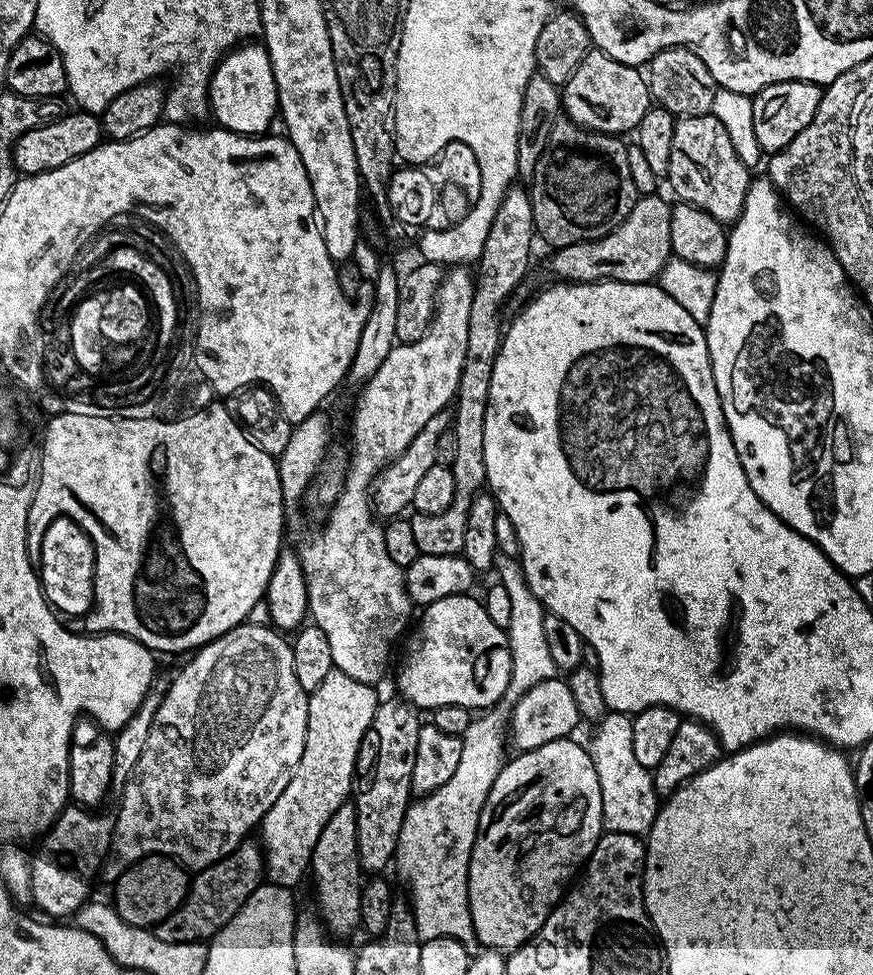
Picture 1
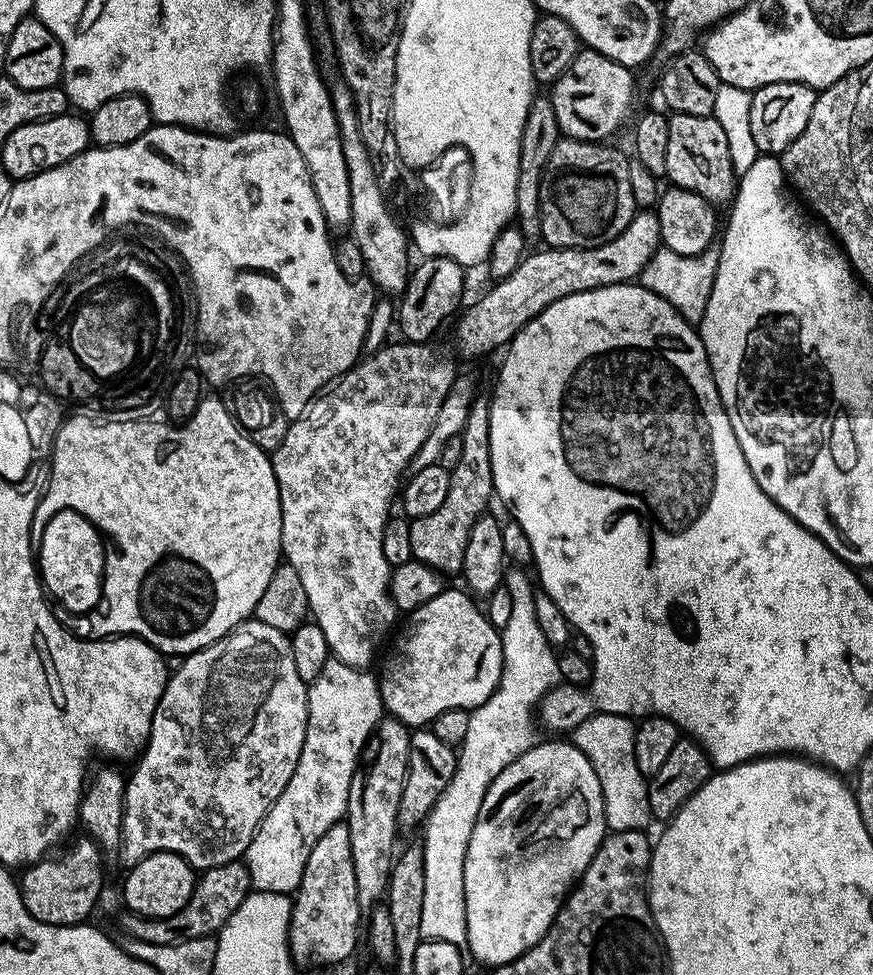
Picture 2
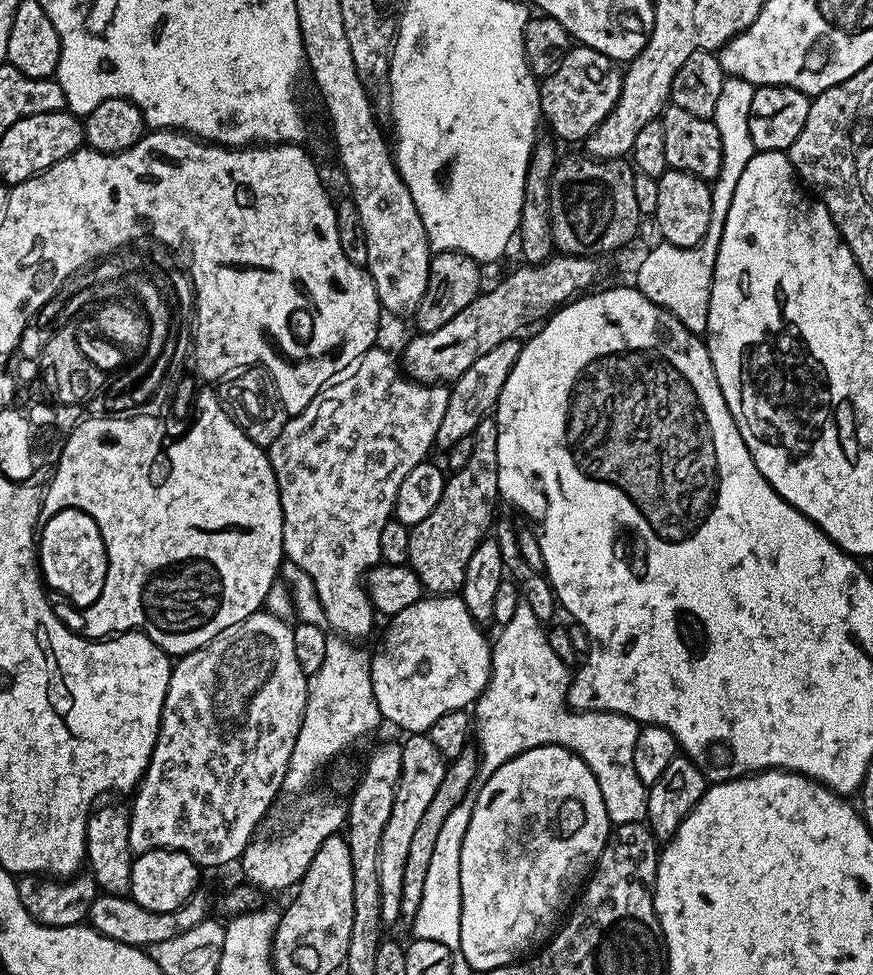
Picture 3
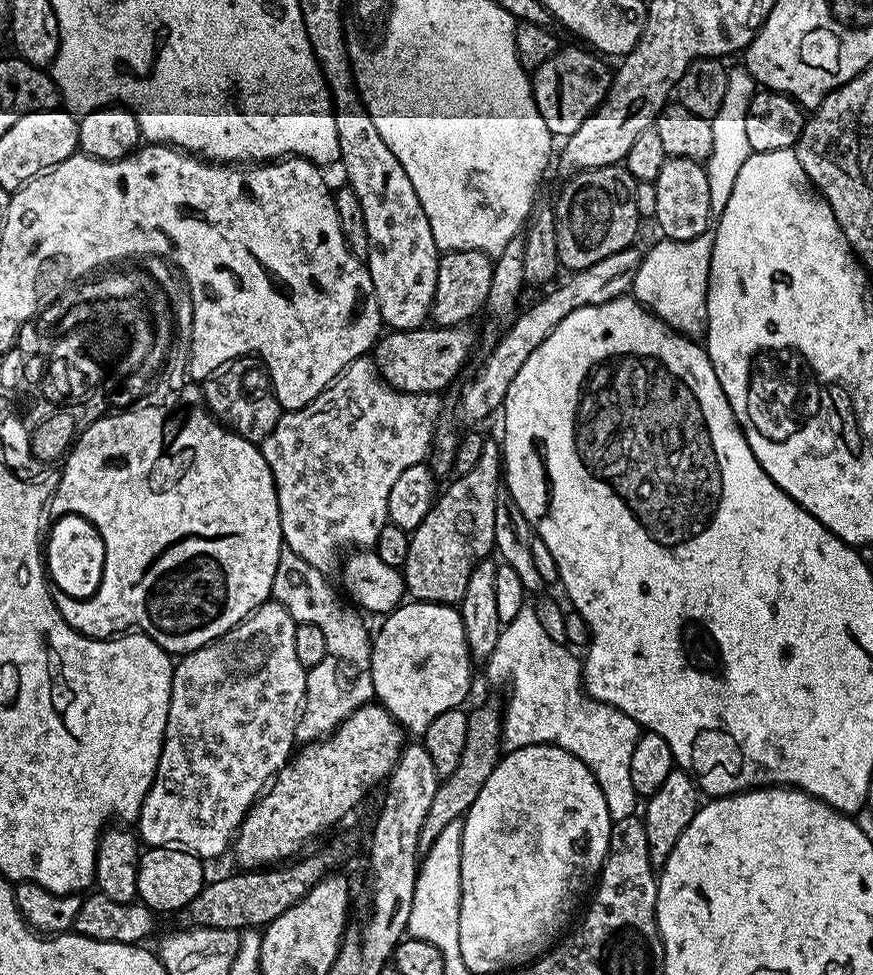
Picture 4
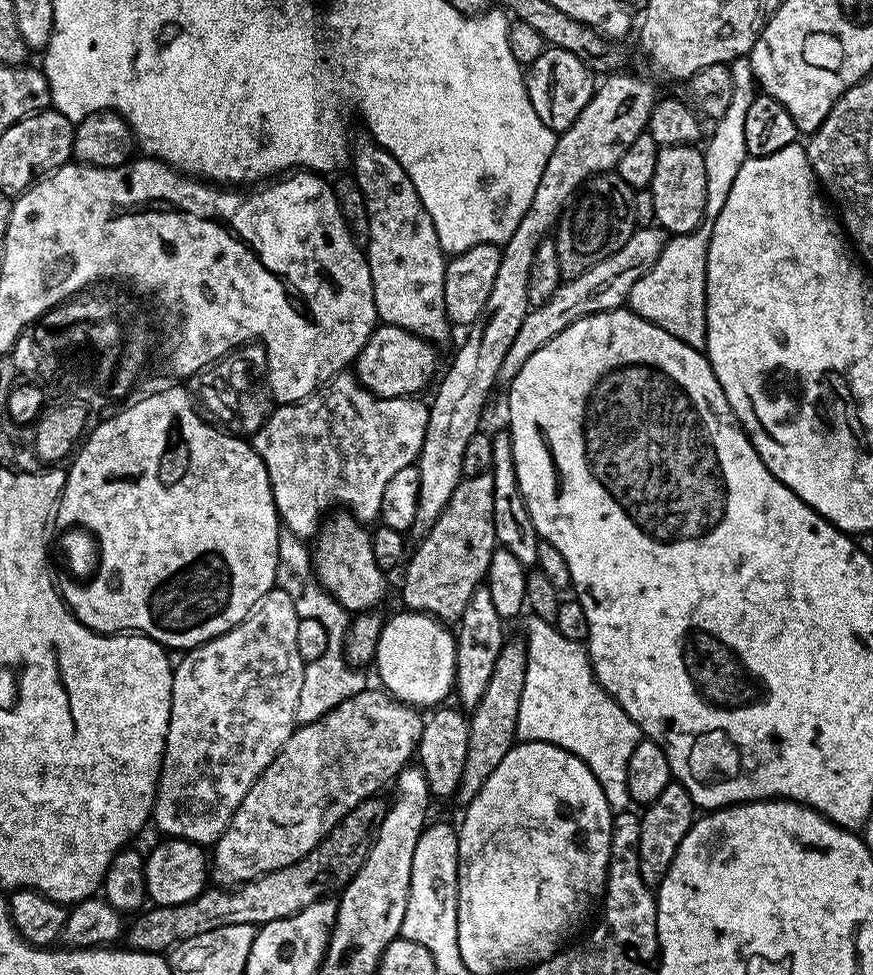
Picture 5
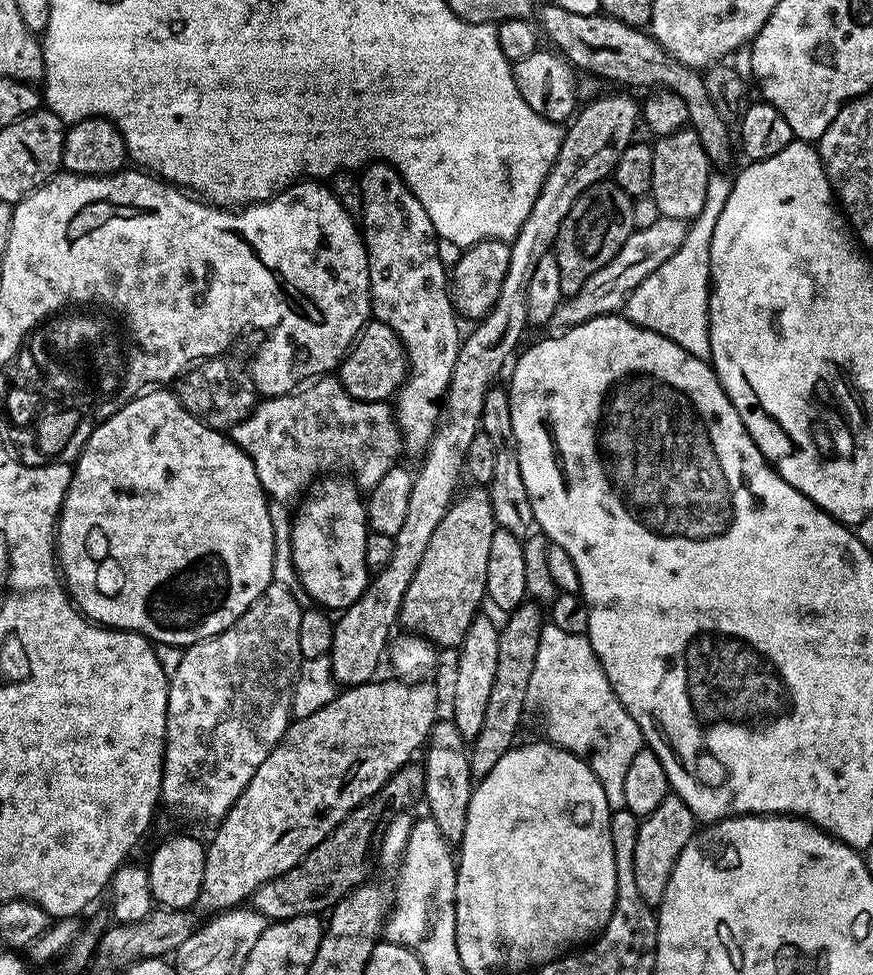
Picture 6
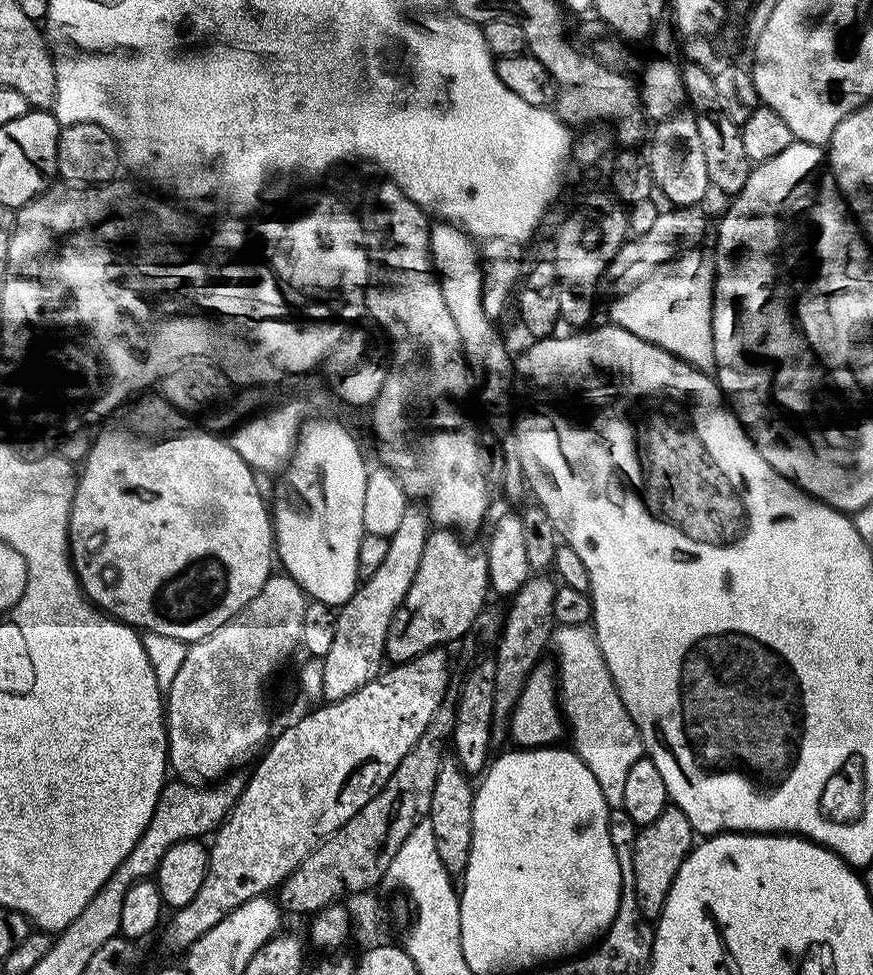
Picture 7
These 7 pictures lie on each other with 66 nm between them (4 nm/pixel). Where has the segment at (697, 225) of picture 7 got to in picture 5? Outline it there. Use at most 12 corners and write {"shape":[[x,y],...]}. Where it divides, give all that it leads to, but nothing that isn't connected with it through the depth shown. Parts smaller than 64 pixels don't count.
{"shape":[[637,227],[622,246],[529,311],[499,379],[574,322],[625,307],[661,263],[666,233]]}

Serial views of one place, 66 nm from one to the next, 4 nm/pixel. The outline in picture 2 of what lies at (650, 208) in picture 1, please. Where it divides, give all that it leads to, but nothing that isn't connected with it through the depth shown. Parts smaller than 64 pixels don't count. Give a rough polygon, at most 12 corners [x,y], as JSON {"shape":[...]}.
{"shape":[[640,210],[593,248],[529,251],[457,323],[457,350],[503,349],[546,306],[635,281],[661,246]]}

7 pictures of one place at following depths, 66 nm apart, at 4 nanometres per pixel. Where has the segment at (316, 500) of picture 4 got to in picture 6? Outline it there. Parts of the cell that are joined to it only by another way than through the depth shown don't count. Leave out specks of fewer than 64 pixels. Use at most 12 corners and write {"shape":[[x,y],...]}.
{"shape":[[325,374],[261,399],[230,438],[265,493],[299,501],[349,468],[371,490],[397,467],[384,402]]}

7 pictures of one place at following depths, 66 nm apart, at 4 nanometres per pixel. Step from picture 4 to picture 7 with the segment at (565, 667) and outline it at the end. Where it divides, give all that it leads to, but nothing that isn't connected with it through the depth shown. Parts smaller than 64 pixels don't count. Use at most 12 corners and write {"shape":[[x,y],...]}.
{"shape":[[595,627],[552,633],[558,699],[609,809],[645,755]]}

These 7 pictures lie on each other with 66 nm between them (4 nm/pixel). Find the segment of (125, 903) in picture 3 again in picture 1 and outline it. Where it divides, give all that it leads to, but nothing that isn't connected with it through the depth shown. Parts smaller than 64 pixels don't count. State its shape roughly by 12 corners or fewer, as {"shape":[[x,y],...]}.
{"shape":[[245,840],[191,877],[162,942],[211,941],[264,878]]}

